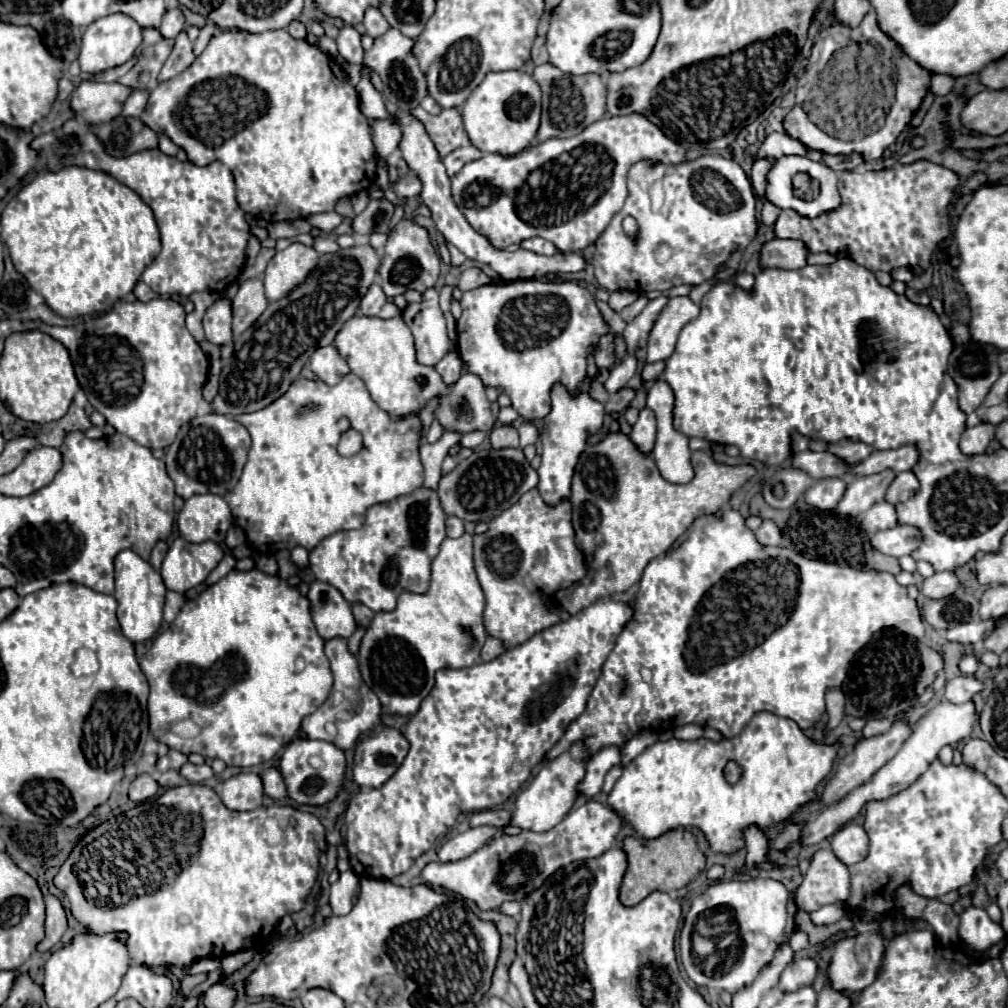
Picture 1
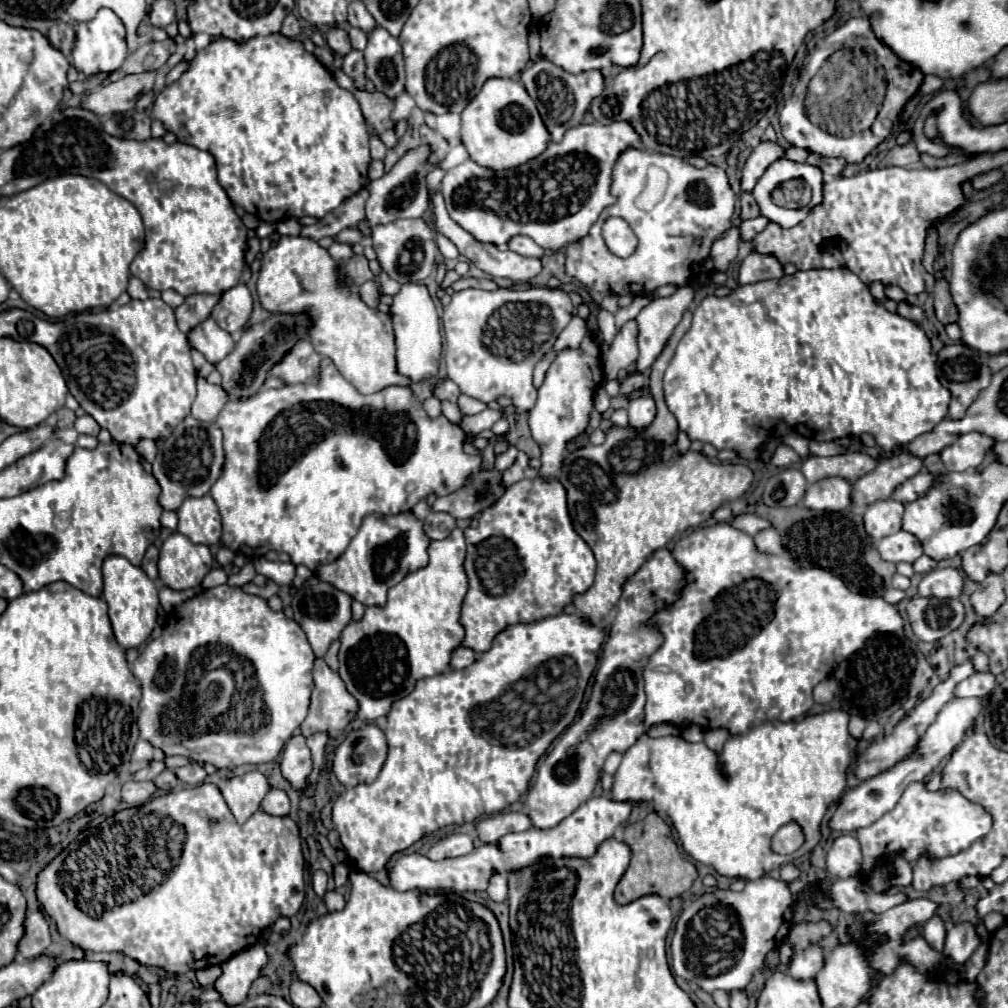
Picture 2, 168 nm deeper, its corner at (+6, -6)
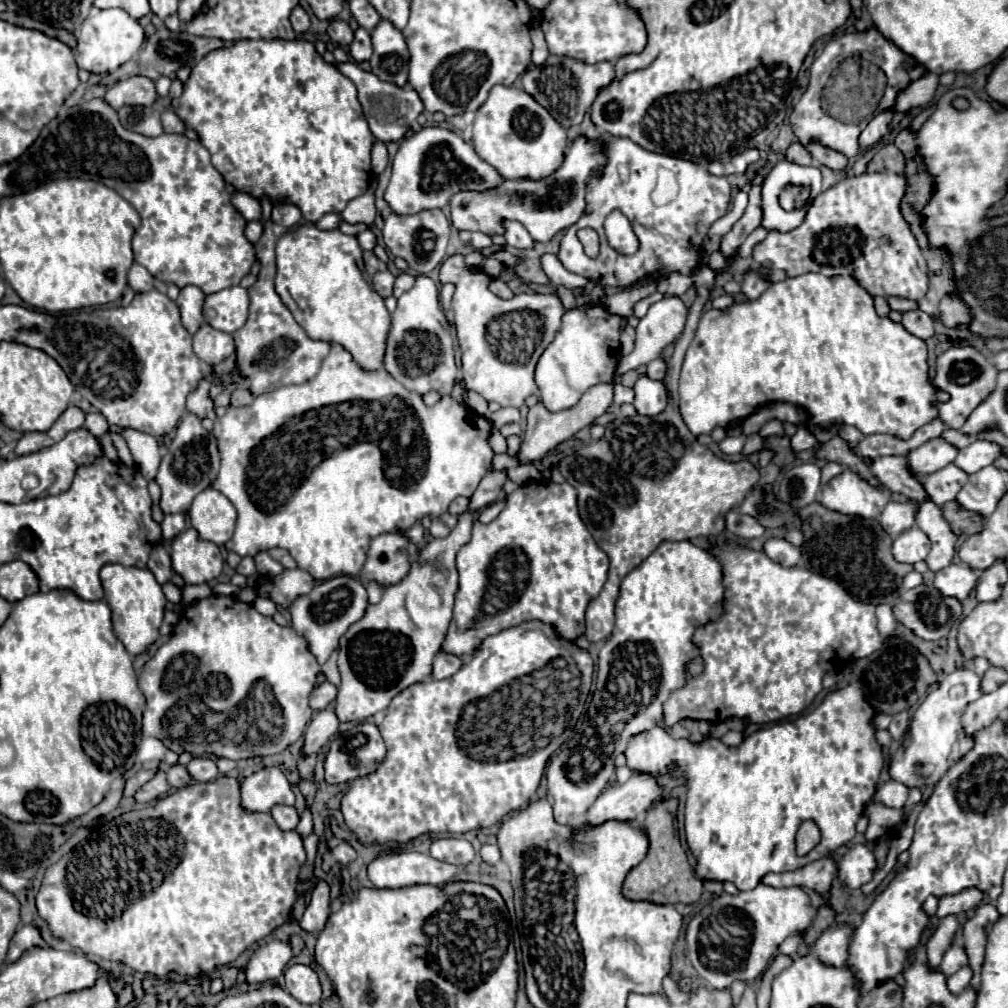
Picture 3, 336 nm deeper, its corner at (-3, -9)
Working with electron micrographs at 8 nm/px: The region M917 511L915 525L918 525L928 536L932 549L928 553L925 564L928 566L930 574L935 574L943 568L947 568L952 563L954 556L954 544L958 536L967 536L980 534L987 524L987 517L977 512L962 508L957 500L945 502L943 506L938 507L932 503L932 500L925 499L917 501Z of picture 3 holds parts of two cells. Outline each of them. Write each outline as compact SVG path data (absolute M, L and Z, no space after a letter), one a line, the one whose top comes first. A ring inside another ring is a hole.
M925 499L916 503L915 525L923 530L932 543L925 564L933 575L952 563L957 537L950 530L940 507L932 503L932 500Z
M957 500L945 502L940 506L949 528L956 537L980 534L987 524L987 517L962 508Z

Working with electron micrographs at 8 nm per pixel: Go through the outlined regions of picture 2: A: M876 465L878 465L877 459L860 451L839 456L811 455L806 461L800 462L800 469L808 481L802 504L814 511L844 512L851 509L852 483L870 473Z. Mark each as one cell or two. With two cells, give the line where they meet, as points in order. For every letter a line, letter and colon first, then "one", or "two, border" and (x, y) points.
A: two, border (851, 483), (842, 476), (826, 476), (808, 484)

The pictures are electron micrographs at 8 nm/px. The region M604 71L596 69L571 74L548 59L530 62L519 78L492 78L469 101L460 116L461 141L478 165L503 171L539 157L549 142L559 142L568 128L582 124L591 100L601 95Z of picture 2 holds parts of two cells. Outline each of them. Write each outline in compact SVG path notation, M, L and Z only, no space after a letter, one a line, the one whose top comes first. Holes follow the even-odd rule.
M541 56L537 61L530 62L528 67L520 73L518 79L525 86L527 93L534 99L553 142L559 142L563 139L568 128L582 124L583 117L590 110L591 100L601 95L603 91L605 73L593 69L571 74Z
M518 78L487 80L479 93L463 109L460 118L460 137L469 151L469 157L478 165L495 171L513 169L539 157L552 140L534 99Z

